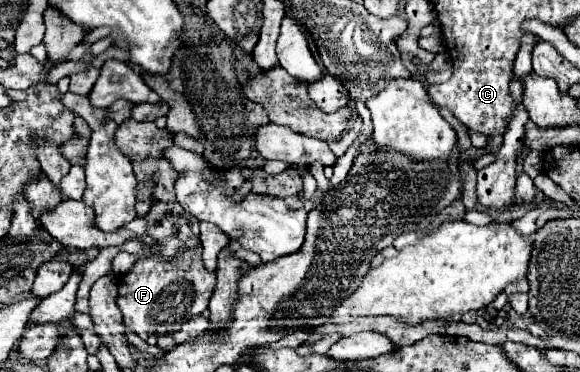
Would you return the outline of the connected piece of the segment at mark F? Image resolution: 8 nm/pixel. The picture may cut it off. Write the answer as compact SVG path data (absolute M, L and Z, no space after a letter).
M146 258L136 262L134 268L118 280L118 308L122 310L124 324L144 340L150 334L178 332L184 322L208 308L208 300L216 286L216 274L208 272L202 262L196 266L178 260L178 266L180 268L174 268L156 258Z

